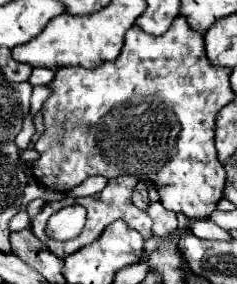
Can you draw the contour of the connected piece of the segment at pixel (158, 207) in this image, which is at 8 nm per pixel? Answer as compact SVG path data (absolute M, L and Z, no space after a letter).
M151 202L147 214L153 218L153 234L155 236L167 236L177 230L177 218L173 212L169 212L161 202Z

